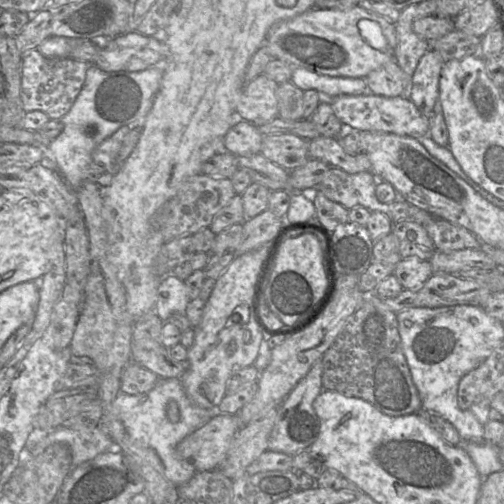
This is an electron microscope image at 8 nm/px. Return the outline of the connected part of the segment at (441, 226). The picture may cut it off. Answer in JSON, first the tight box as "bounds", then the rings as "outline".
{"bounds":[421,217,482,253],"outline":[[[431,217],[421,224],[427,231],[436,250],[451,253],[466,248],[480,248],[482,242],[464,227],[446,220]]]}

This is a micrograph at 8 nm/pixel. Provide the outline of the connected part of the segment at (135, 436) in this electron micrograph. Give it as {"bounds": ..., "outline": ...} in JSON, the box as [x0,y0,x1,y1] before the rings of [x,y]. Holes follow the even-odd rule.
{"bounds":[112,378,215,486],"outline":[[[160,378],[152,390],[143,394],[119,393],[112,404],[112,409],[135,443],[151,448],[157,453],[164,465],[168,480],[180,486],[194,476],[196,473],[194,466],[178,456],[176,447],[188,435],[204,426],[213,417],[215,410],[193,404],[187,397],[180,378]],[[171,400],[176,401],[179,407],[180,418],[175,423],[170,422],[166,415],[166,406]]]}

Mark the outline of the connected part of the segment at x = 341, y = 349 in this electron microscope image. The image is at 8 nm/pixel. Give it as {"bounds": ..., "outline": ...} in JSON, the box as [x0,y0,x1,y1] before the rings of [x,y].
{"bounds":[323,293,422,416],"outline":[[[372,293],[352,314],[334,342],[323,354],[323,390],[363,399],[388,416],[404,416],[422,409],[402,350],[396,313]]]}

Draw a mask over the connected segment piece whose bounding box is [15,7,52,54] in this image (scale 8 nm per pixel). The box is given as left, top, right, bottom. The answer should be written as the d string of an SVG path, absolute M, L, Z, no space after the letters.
M47 7L31 16L31 20L15 37L17 48L21 54L30 49L35 49L51 36L51 18L52 9Z

